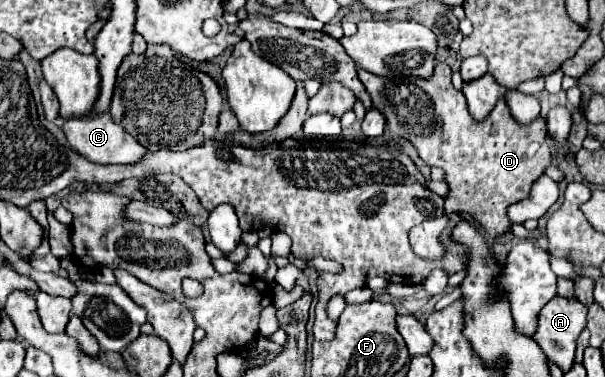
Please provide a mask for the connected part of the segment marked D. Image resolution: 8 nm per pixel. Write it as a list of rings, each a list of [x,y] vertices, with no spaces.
[[[436,63],[434,65],[434,75],[430,79],[422,77],[406,77],[406,81],[392,79],[392,77],[378,77],[372,75],[364,69],[358,69],[358,77],[364,83],[366,91],[370,93],[372,107],[380,109],[380,113],[386,117],[388,129],[398,135],[408,139],[416,149],[422,161],[430,167],[442,167],[446,171],[446,183],[450,185],[450,195],[444,205],[444,215],[436,217],[434,221],[424,221],[410,233],[410,245],[414,253],[422,259],[442,259],[446,255],[444,245],[440,243],[440,233],[448,225],[448,215],[450,213],[462,213],[462,215],[472,215],[490,237],[498,237],[510,229],[506,209],[508,205],[514,205],[528,197],[532,183],[544,173],[544,169],[550,165],[552,155],[550,147],[546,143],[546,123],[544,119],[536,119],[530,125],[520,125],[512,115],[504,99],[498,101],[496,109],[486,117],[484,123],[478,123],[470,117],[466,99],[462,91],[458,91],[452,85],[452,69],[446,63]]]

